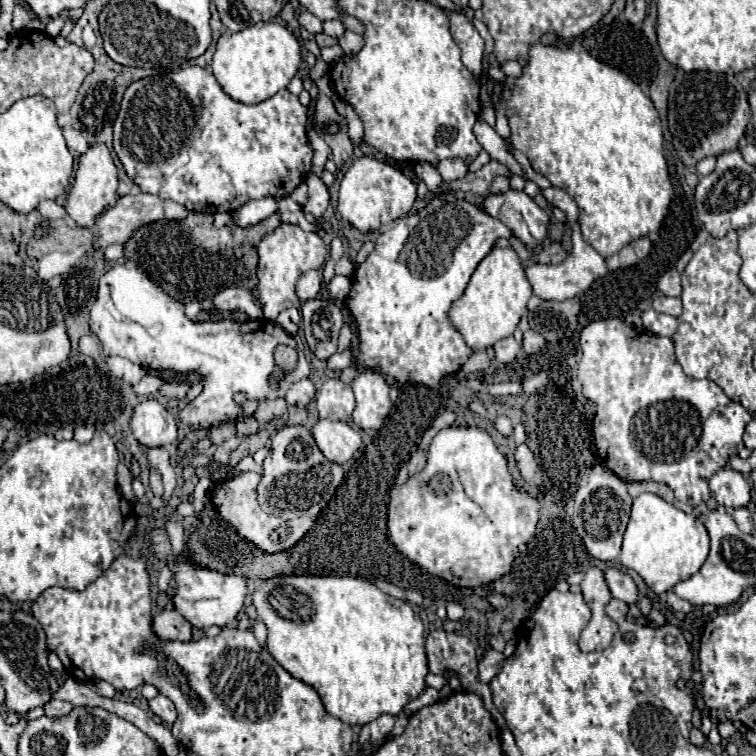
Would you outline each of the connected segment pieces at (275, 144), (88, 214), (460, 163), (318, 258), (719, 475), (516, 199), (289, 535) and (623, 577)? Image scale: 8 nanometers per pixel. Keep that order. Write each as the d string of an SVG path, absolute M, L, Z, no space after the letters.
M192 65L134 81L126 89L114 121L114 151L128 177L144 193L176 201L188 211L230 213L250 199L266 195L284 197L308 177L312 169L312 147L306 137L306 121L308 109L288 89L278 91L262 103L244 105L230 99L210 71Z
M92 145L78 161L78 169L76 169L76 175L74 175L74 183L72 183L72 189L66 197L66 213L80 225L80 227L88 227L92 229L98 215L104 213L106 209L114 207L116 199L118 199L118 193L116 193L116 187L118 187L118 173L116 173L116 167L114 167L114 161L110 157L110 151L106 149L106 145Z
M444 159L438 163L436 169L440 171L444 181L454 181L462 179L468 173L468 163L464 163L464 159Z
M278 225L272 233L264 235L256 243L258 251L258 285L256 285L256 297L262 305L264 319L276 321L278 313L282 313L288 307L300 309L300 299L296 295L296 283L302 273L310 269L322 269L328 249L324 241L300 241L300 235L286 235L286 225Z
M728 465L712 475L710 491L724 509L746 507L750 503L750 483L742 473L730 469Z
M524 191L490 193L482 199L482 209L510 227L528 247L538 245L548 235L550 217Z
M242 473L242 475L230 477L212 489L212 503L224 521L228 521L244 539L252 541L262 551L276 553L276 551L290 549L294 543L298 543L306 535L306 531L312 527L314 521L310 517L298 517L292 521L284 521L280 517L264 513L256 503L258 481L260 481L258 473Z
M604 569L604 577L606 577L606 583L608 583L614 599L620 599L628 605L632 605L636 601L638 587L628 573L618 571L618 569Z

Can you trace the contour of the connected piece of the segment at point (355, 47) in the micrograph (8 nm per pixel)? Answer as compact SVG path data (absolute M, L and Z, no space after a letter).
M346 31L346 33L338 39L338 43L340 43L340 47L342 47L342 51L344 51L346 55L352 55L352 53L358 53L358 51L362 49L364 39L362 39L360 35L356 35L354 31Z

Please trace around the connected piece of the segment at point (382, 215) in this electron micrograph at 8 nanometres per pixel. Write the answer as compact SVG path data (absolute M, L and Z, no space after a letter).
M364 155L354 159L340 181L338 211L342 219L350 221L362 233L376 231L404 217L414 201L416 201L416 183L410 177L406 177L400 169L374 157Z

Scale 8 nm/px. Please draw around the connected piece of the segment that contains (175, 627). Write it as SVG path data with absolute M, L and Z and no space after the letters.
M170 605L154 615L154 631L158 637L172 641L190 641L192 637L192 625Z

